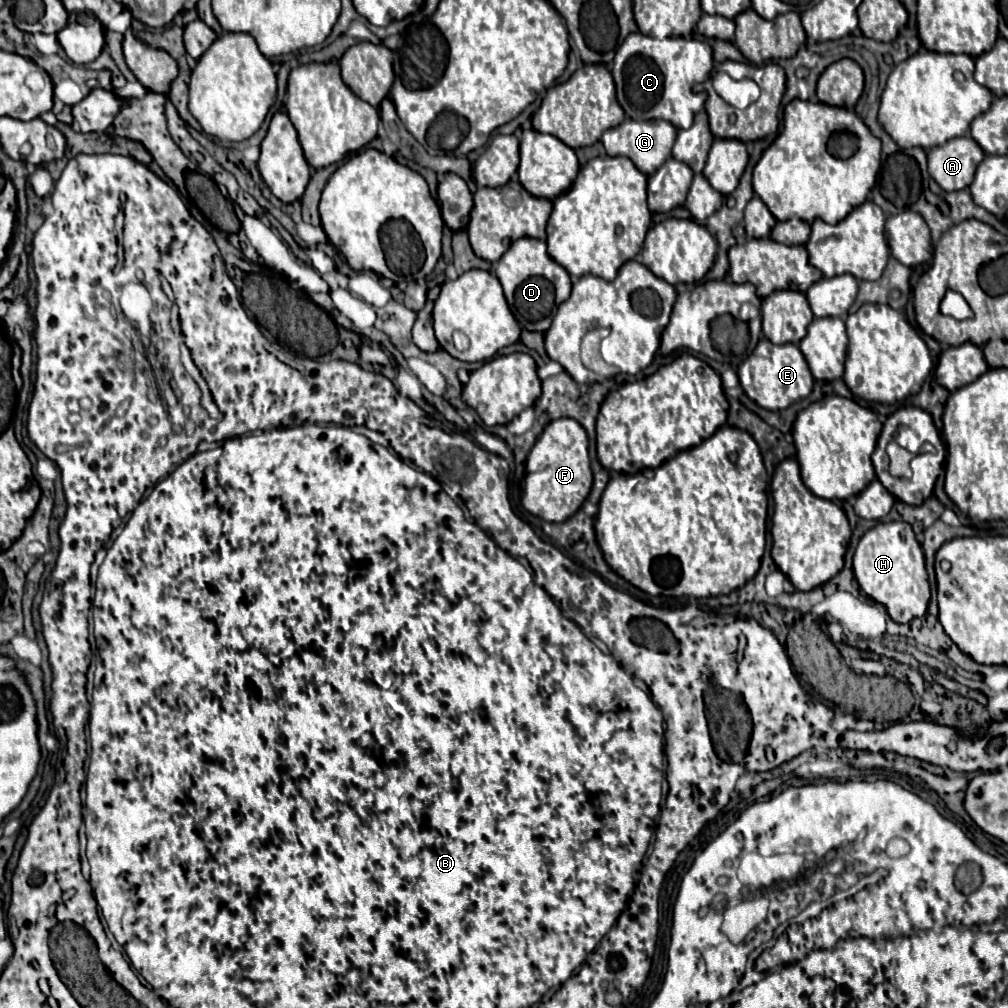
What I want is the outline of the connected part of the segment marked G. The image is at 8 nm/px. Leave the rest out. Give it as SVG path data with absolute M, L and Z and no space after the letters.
M626 118L616 128L610 128L602 134L602 144L608 156L628 156L642 174L652 174L664 160L672 154L672 144L676 140L676 128L666 120L632 120Z

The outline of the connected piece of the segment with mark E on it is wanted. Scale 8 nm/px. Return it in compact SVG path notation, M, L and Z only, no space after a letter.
M762 338L754 352L740 364L738 378L748 398L766 410L784 410L792 402L806 398L814 386L812 372L800 348L796 344L772 344L766 338Z

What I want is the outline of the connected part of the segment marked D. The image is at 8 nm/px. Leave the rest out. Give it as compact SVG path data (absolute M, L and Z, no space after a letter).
M528 236L518 238L510 244L510 248L498 260L494 274L498 276L508 306L518 318L520 326L532 332L546 332L550 328L556 308L570 296L572 288L570 274L554 258L550 258L550 254L546 252L546 242Z

